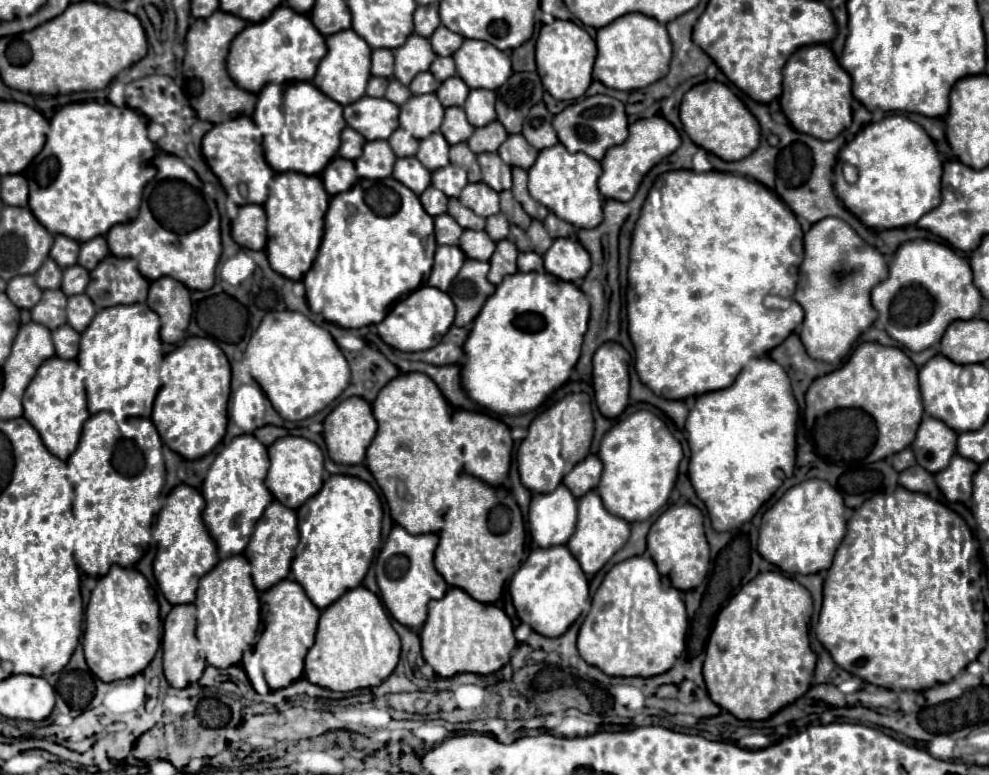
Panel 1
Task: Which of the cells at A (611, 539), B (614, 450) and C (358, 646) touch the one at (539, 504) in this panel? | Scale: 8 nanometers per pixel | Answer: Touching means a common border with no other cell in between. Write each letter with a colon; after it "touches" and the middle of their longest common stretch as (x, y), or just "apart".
A: touches (576, 522)
B: apart
C: apart

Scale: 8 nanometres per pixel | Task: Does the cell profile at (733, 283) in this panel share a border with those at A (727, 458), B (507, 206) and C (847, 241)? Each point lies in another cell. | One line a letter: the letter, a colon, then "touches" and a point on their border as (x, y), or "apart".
A: touches (734, 380)
B: apart
C: touches (800, 263)

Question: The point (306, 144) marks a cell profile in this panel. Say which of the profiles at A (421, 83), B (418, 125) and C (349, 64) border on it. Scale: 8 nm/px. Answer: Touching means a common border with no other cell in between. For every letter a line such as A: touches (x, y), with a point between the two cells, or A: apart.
A: apart
B: apart
C: touches (326, 95)

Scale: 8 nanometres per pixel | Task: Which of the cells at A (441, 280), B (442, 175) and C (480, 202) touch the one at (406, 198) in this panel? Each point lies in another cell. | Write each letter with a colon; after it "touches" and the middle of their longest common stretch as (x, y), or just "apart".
A: touches (432, 264)
B: apart
C: apart

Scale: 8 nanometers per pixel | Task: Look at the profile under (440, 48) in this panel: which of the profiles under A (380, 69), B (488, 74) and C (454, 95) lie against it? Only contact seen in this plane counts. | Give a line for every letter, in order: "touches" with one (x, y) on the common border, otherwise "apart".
A: apart
B: touches (459, 47)
C: apart

